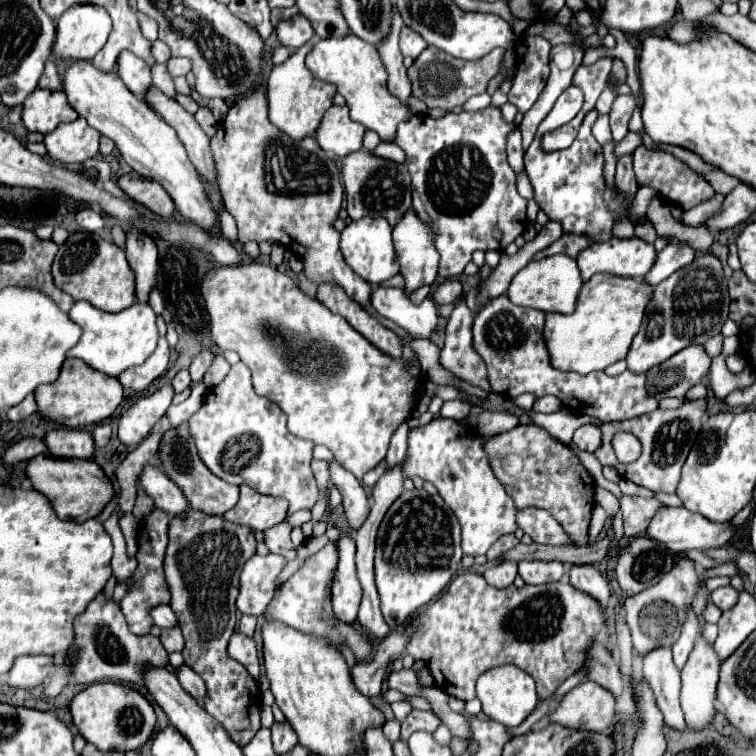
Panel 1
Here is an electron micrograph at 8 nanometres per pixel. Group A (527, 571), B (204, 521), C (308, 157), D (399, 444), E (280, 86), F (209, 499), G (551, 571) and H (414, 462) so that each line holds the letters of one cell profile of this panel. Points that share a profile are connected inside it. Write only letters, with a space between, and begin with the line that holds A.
A G
B
C
D
E
F
H

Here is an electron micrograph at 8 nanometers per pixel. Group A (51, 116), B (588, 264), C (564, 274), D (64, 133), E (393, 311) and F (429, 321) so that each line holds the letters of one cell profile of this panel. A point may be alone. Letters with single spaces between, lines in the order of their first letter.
A
B
C
D
E F

